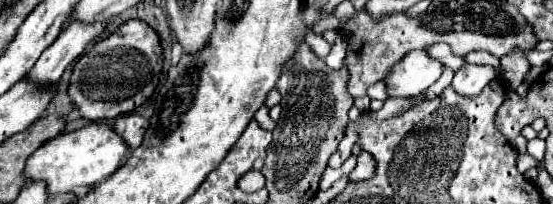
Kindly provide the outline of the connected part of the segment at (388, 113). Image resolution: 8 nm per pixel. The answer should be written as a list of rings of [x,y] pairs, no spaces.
[[[387,99],[381,111],[377,111],[377,113],[373,113],[373,111],[365,112],[362,113],[361,117],[370,115],[373,119],[381,121],[381,119],[389,119],[389,117],[393,117],[393,115],[401,115],[401,113],[405,113],[407,109],[409,109],[407,99]]]

